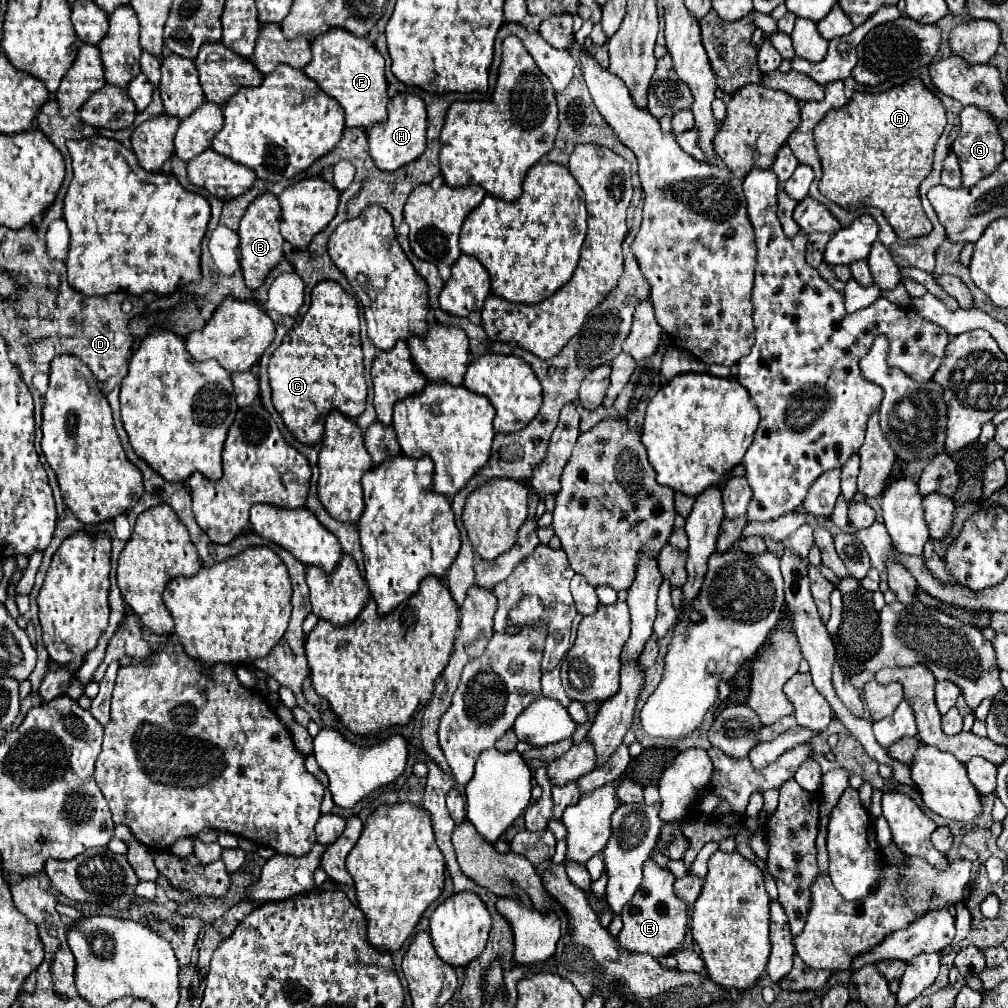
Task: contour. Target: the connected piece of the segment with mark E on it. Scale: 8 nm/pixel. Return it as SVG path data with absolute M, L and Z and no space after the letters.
M648 859L644 863L642 883L636 889L632 901L628 901L620 913L624 927L618 935L618 943L622 949L630 953L648 953L658 959L682 947L684 935L688 931L688 903L684 903L684 899L674 893L674 881L676 877L656 861Z

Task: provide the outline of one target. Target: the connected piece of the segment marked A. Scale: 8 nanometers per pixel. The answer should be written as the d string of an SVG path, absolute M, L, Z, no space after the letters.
M920 79L876 95L854 93L844 107L830 111L814 129L822 161L820 193L844 209L852 205L880 209L900 239L928 235L932 225L920 205L918 187L932 169L934 145L944 127L944 105Z

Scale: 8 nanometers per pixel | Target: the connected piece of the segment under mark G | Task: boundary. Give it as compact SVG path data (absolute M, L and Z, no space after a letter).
M964 107L960 113L960 135L956 137L952 149L958 155L960 167L962 167L962 185L964 187L972 187L976 185L982 177L990 175L996 165L1000 165L1004 161L1004 141L998 135L998 127L994 123L994 117L986 111L980 111L976 107Z

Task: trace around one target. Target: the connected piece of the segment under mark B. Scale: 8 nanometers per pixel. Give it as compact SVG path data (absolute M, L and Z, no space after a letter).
M264 193L248 207L248 211L244 213L244 217L240 221L238 237L240 237L240 265L242 265L244 281L246 281L246 287L254 291L264 283L268 273L282 259L284 239L280 235L280 203L278 203L276 195Z

